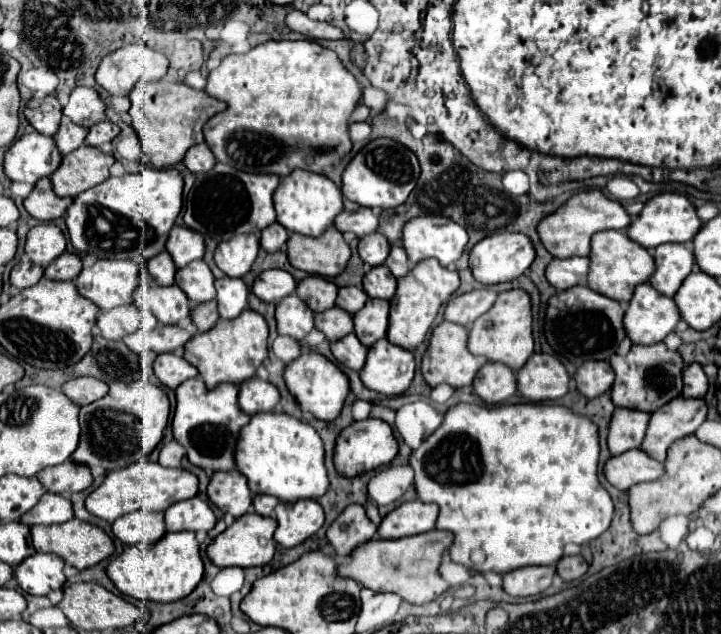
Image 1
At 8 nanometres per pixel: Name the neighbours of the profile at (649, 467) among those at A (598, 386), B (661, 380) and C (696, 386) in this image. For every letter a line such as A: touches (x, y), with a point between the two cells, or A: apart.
A: apart
B: apart
C: apart

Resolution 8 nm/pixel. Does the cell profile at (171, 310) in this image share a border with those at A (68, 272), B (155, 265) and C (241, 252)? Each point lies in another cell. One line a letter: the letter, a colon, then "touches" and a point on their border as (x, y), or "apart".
A: apart
B: touches (166, 285)
C: apart

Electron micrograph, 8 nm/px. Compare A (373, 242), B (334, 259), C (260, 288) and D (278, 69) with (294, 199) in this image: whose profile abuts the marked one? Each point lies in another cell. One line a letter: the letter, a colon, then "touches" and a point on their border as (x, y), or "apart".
A: apart
B: touches (309, 235)
C: apart
D: touches (303, 169)

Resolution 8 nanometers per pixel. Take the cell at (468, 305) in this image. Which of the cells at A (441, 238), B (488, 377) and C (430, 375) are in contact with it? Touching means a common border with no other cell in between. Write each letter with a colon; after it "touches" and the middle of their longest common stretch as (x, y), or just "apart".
A: apart
B: apart
C: touches (456, 323)

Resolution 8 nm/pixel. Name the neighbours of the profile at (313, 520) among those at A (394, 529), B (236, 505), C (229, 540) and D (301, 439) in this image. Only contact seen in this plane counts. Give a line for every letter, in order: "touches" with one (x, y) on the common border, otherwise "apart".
A: apart
B: apart
C: touches (275, 529)
D: touches (297, 500)

